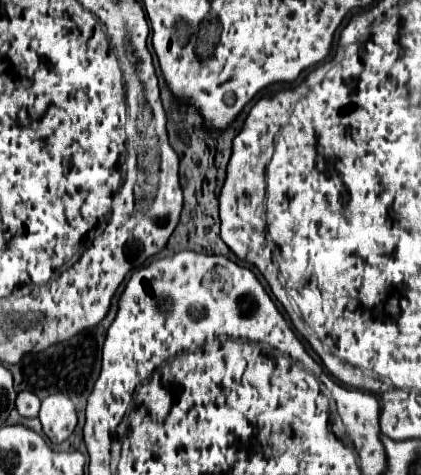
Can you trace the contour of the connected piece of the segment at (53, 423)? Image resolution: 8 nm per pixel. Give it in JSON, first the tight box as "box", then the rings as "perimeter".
{"box":[39,395,77,443],"perimeter":[[[49,395],[49,399],[43,399],[39,421],[51,443],[63,443],[77,425],[77,415],[71,399],[65,395]]]}

